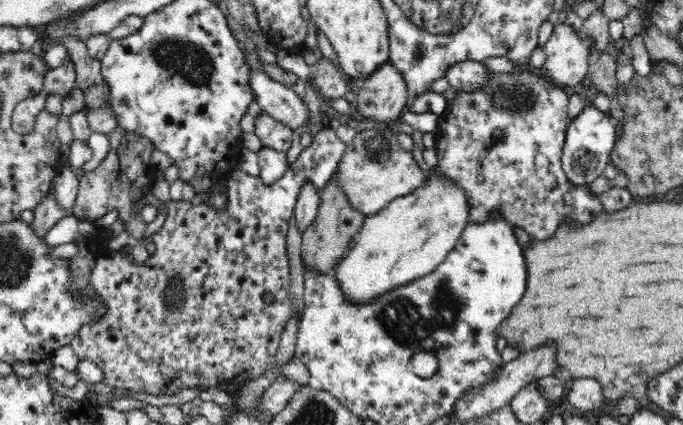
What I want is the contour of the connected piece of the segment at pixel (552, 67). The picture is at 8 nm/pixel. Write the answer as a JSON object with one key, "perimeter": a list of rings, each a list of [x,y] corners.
{"perimeter":[[[561,20],[558,25],[553,25],[552,36],[546,41],[543,46],[546,53],[545,67],[550,75],[551,82],[562,87],[576,86],[587,77],[589,68],[588,42],[576,31],[572,26]]]}

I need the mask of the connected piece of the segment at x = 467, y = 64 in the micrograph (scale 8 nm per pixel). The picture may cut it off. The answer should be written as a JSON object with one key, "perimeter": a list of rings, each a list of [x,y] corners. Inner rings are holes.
{"perimeter":[[[467,60],[450,67],[445,77],[452,88],[457,88],[458,91],[474,92],[489,79],[491,72],[482,62]]]}

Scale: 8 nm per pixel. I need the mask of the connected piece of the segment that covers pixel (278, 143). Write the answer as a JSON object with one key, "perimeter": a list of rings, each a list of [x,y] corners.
{"perimeter":[[[262,112],[255,117],[255,133],[264,146],[277,151],[286,153],[292,144],[292,129],[268,113]]]}

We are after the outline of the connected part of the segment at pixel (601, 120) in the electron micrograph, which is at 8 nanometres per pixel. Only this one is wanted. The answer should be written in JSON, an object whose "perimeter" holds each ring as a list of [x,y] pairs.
{"perimeter":[[[594,106],[586,107],[576,118],[569,121],[561,158],[561,167],[568,181],[575,185],[590,185],[603,174],[608,160],[611,160],[618,127],[614,119]]]}

